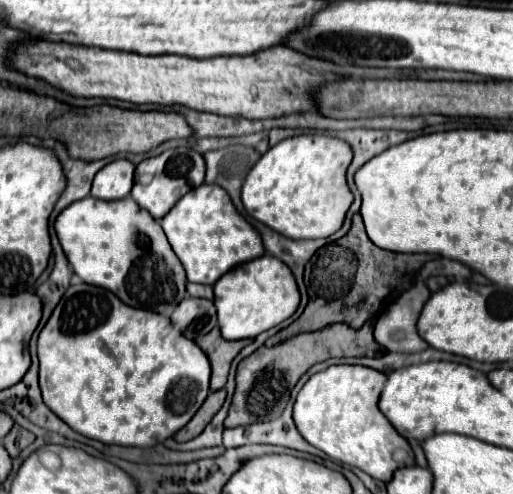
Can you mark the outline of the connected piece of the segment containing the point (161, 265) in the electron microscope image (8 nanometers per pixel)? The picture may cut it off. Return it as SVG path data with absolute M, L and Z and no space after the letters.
M88 195L88 199L76 201L72 203L72 207L68 207L68 211L62 211L56 217L54 229L74 273L84 283L112 291L126 305L156 311L160 315L170 315L174 307L186 297L184 267L176 259L176 253L172 251L162 227L152 219L148 211L140 209L130 197L122 201L98 201Z

